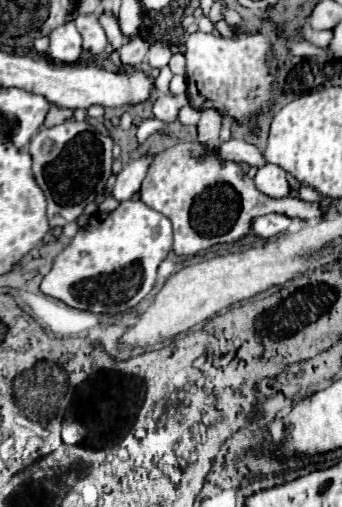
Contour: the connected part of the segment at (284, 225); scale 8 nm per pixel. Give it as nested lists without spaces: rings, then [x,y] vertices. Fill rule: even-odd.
[[[267,214],[267,216],[261,216],[261,218],[253,220],[253,234],[261,236],[261,238],[271,238],[275,234],[285,232],[291,222],[293,222],[293,218],[289,218],[289,216]]]

